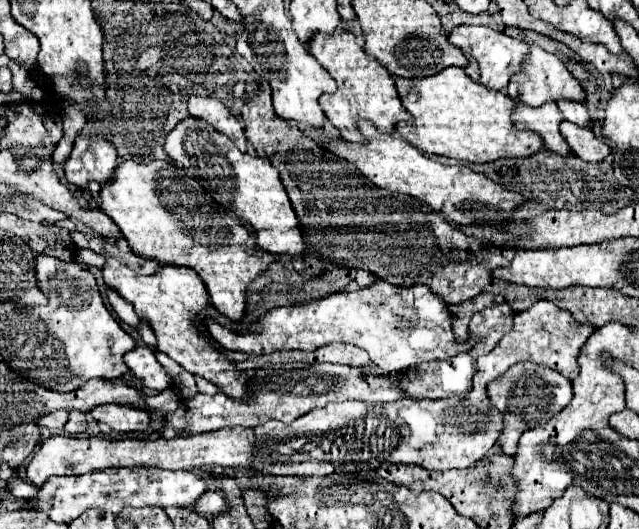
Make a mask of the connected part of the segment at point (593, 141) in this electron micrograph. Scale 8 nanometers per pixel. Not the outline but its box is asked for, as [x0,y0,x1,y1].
[560,122,610,162]

